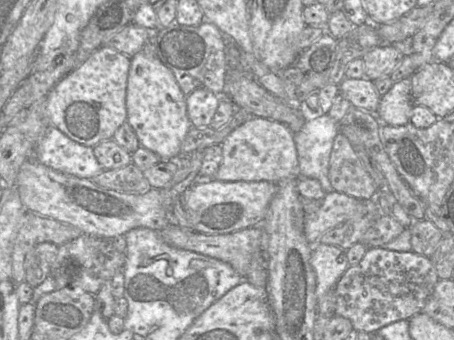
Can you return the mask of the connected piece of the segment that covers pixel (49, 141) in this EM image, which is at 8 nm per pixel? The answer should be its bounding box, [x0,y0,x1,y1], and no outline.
[34,124,104,180]

